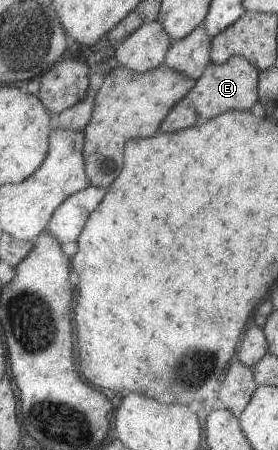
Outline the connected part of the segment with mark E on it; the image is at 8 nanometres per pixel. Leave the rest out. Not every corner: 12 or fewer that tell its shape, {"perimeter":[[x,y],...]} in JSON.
{"perimeter":[[243,56],[211,63],[161,129],[179,131],[260,101]]}

